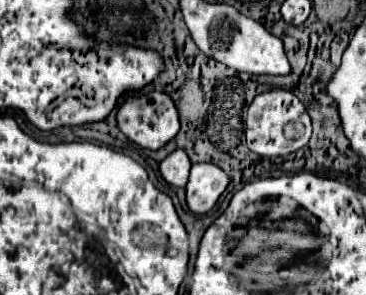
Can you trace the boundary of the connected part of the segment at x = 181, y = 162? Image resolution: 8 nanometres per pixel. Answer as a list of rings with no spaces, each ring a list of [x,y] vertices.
[[[177,148],[175,152],[171,152],[161,164],[159,164],[161,176],[173,184],[173,186],[187,186],[189,180],[189,170],[191,170],[191,160],[189,156]]]

